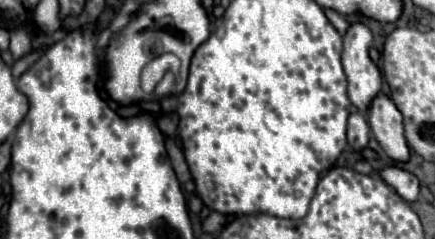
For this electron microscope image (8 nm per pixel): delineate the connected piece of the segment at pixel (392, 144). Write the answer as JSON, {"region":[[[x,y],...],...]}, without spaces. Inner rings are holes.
{"region":[[[377,95],[367,111],[371,131],[375,139],[379,141],[381,149],[397,163],[407,163],[409,161],[409,145],[403,135],[403,121],[401,113],[395,107],[395,103],[385,97]]]}

